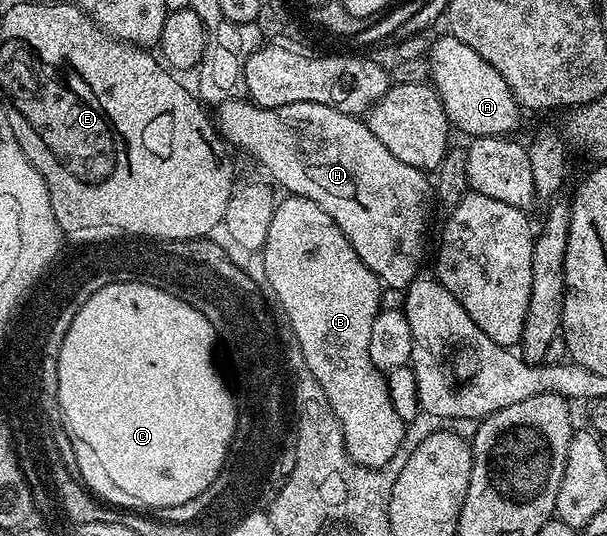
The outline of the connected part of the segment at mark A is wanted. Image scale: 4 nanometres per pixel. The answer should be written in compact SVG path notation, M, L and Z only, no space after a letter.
M451 32L445 33L445 38L431 43L427 60L431 85L436 87L436 95L442 100L442 108L455 129L457 126L462 133L468 134L469 139L508 136L513 133L511 130L520 122L522 107L510 92L506 80L502 80L502 72L486 64L486 60L482 60L482 56L478 56L478 52L470 48L470 44L462 44L462 40L455 38Z

